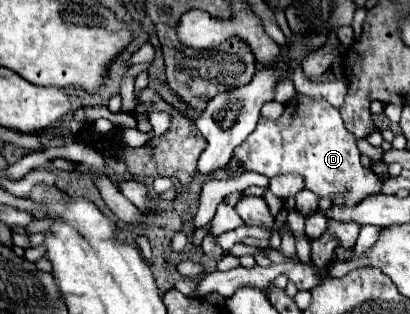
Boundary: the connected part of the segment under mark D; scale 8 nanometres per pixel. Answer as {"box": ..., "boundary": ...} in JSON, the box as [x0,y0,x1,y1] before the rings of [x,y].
{"box":[235,94,381,207],"boundary":[[[295,94],[285,104],[285,112],[277,120],[261,118],[255,132],[247,136],[235,156],[245,170],[265,174],[267,178],[297,172],[305,176],[305,188],[319,198],[330,197],[335,206],[354,207],[363,196],[375,194],[381,188],[381,180],[361,166],[361,154],[355,144],[355,136],[345,130],[337,108],[323,100],[311,100],[303,94]]]}

